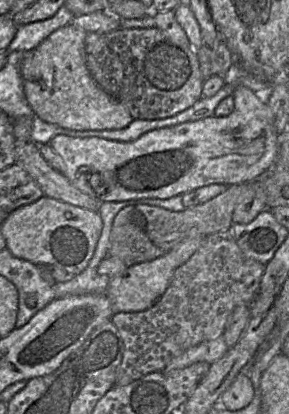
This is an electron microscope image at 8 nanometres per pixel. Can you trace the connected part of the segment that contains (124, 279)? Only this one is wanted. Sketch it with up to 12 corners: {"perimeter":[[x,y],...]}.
{"perimeter":[[205,237],[110,279],[113,314],[151,307]]}

